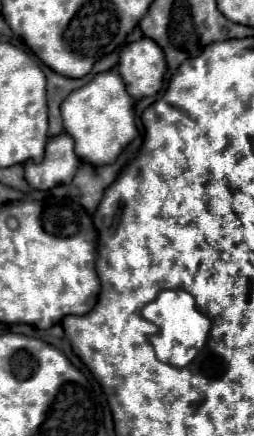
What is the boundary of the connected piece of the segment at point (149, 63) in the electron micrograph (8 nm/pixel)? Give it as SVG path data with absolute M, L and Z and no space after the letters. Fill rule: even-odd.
M149 37L129 43L121 51L119 75L123 77L133 99L157 95L163 87L165 69L167 65L163 49Z

